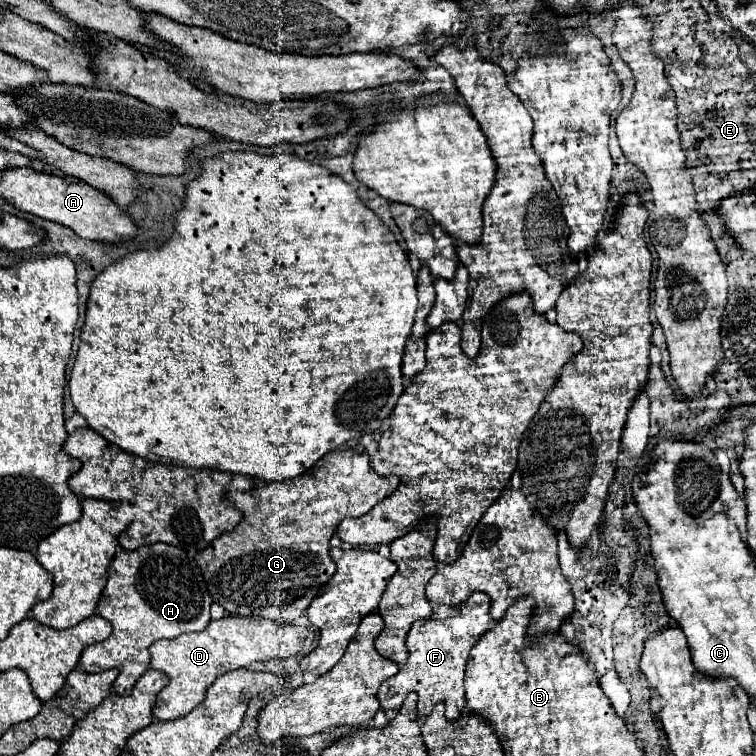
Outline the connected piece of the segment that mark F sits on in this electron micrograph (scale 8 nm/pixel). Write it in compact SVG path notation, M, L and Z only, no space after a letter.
M474 593L468 597L468 601L448 607L440 605L434 609L434 613L458 613L450 617L430 617L430 619L420 619L416 621L408 635L406 635L406 647L410 651L408 661L400 667L400 671L386 679L380 689L378 689L378 701L380 709L386 713L389 721L394 719L406 699L408 693L418 695L418 705L416 713L418 717L426 715L424 709L432 709L436 703L444 701L446 703L446 719L448 721L458 721L460 715L464 713L464 667L468 661L468 653L474 647L474 643L482 637L482 633L488 631L490 627L490 599L484 593Z

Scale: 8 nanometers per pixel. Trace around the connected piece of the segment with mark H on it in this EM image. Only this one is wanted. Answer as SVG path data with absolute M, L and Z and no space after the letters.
M154 543L152 547L146 545L136 551L120 551L108 567L108 583L98 603L98 613L112 623L112 635L102 643L88 645L80 655L78 667L88 673L100 673L118 667L120 673L112 687L118 695L128 695L138 677L148 669L148 647L158 639L174 639L184 633L206 629L210 623L210 605L212 599L202 579L200 567L188 559L182 549L168 543Z

